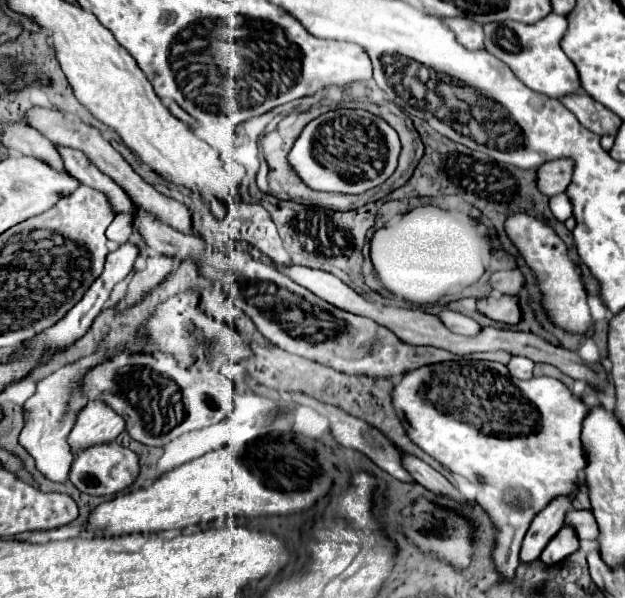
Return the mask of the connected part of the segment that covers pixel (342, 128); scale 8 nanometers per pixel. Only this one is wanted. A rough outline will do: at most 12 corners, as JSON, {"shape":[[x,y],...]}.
{"shape":[[366,110],[312,120],[288,154],[312,190],[362,194],[398,164]]}

